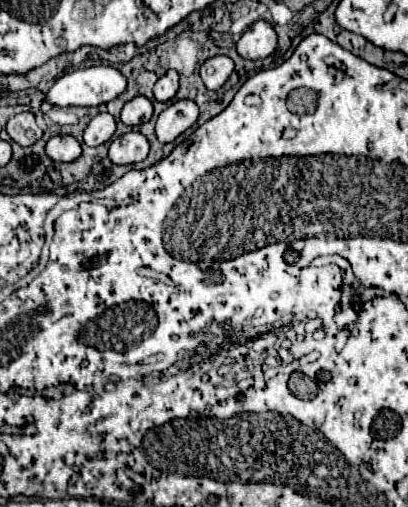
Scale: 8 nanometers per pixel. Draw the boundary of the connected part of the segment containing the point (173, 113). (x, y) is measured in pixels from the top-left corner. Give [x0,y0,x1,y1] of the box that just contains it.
[155,98,199,142]

